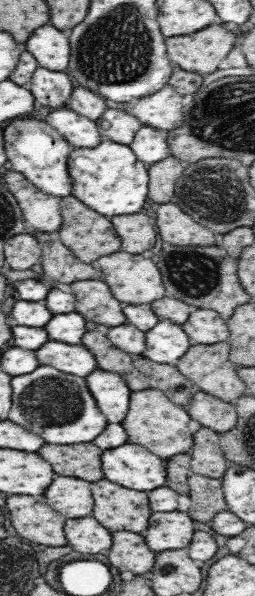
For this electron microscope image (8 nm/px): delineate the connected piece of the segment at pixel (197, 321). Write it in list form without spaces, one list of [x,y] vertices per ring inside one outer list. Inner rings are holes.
[[[196,307],[183,324],[191,344],[213,344],[229,338],[226,320],[217,311]]]

